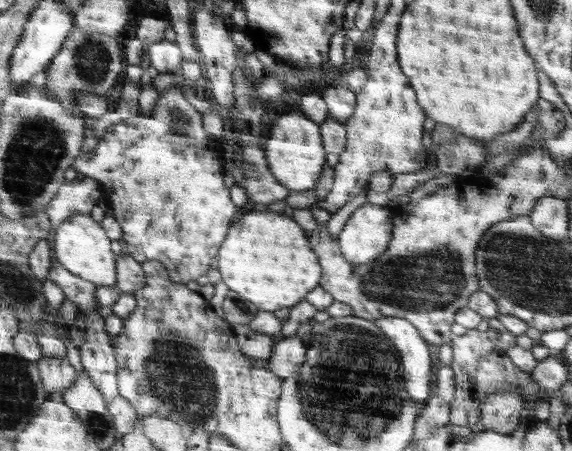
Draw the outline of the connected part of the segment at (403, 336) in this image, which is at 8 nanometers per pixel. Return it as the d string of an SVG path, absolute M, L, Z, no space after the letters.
M399 317L377 320L385 334L401 348L401 360L404 360L405 380L408 380L409 396L413 400L426 402L431 392L431 356L429 346L421 338L417 328Z

